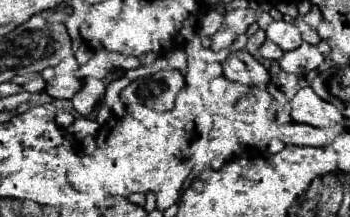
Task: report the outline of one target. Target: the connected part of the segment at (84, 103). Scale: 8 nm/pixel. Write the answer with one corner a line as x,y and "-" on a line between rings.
93,76
83,78
79,90
77,90
75,96
71,98
71,104
73,104
75,112
79,112
79,114
83,114
83,116
89,114
89,112
93,110
95,102
103,96
103,90
105,90
105,86
103,86
101,80
97,80
97,78
93,78

